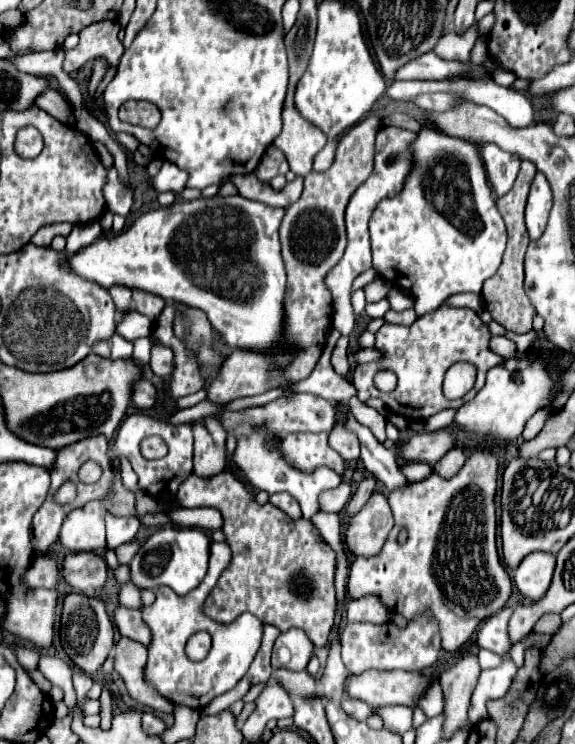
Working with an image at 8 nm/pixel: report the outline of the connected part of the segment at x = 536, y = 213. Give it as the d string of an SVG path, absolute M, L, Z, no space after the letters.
M536 173L526 203L526 229L532 241L544 233L550 209L552 209L552 189L548 185L548 179L542 173Z

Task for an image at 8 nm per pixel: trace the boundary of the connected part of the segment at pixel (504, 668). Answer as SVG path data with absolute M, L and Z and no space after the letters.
M504 659L504 663L498 669L482 671L480 681L478 681L474 695L472 695L472 701L470 701L470 711L468 711L468 717L472 719L474 725L488 717L486 703L490 699L502 699L508 693L517 670L514 663Z

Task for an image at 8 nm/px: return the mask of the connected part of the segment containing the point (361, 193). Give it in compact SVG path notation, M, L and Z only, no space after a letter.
M382 127L376 135L376 157L374 157L374 171L372 175L352 193L350 203L346 207L346 231L348 231L348 247L344 251L344 257L338 265L334 265L328 275L324 277L326 287L332 293L334 299L334 315L332 315L332 327L338 329L344 337L348 337L354 329L354 309L352 309L352 281L372 267L370 257L370 239L368 239L368 221L380 201L386 197L396 197L400 189L404 187L408 175L414 169L414 157L410 151L410 145L416 141L418 133L400 129L400 127Z

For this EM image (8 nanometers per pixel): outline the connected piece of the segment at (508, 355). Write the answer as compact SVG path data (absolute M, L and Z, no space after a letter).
M492 337L490 341L490 349L494 353L500 353L504 359L514 359L516 357L516 343L510 341L508 337Z

